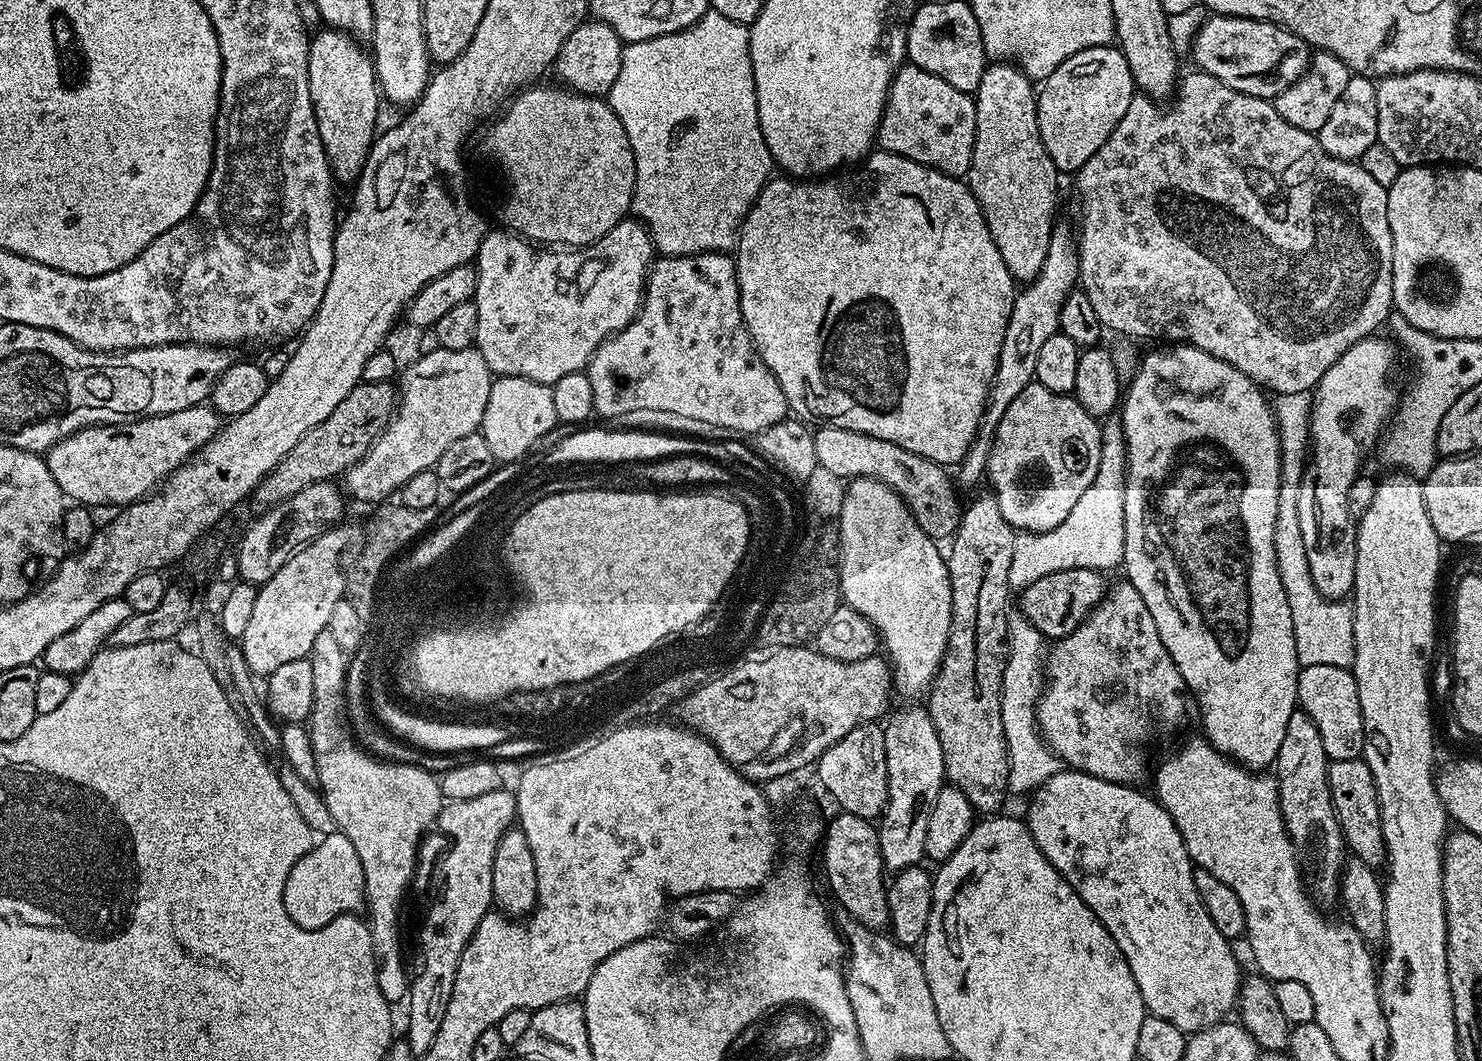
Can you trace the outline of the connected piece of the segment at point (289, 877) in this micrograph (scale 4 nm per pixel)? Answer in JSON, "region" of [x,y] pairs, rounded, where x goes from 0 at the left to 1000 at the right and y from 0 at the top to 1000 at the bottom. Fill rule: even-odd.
{"region":[[[227,782],[217,789],[209,803],[198,811],[192,823],[190,850],[194,864],[205,877],[215,877],[225,864],[244,861],[248,853],[246,824],[236,790]]]}

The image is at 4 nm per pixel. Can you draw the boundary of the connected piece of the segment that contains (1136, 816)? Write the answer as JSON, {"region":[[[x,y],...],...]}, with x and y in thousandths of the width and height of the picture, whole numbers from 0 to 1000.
{"region":[[[717,726],[708,733],[703,742],[696,747],[694,754],[696,755],[694,758],[692,776],[698,794],[700,794],[700,801],[703,801],[703,805],[711,816],[711,820],[714,820],[717,824],[717,828],[719,828],[719,831],[722,831],[722,835],[727,843],[727,846],[730,846],[730,850],[733,850],[733,854],[735,854],[735,858],[738,858],[738,861],[742,866],[744,873],[746,873],[746,877],[752,884],[754,895],[757,895],[757,899],[762,910],[762,918],[765,918],[765,926],[768,926],[768,933],[772,942],[773,951],[777,957],[787,959],[787,963],[791,963],[792,967],[795,967],[795,971],[798,971],[800,975],[810,973],[812,969],[824,964],[828,959],[826,957],[831,950],[832,953],[835,949],[837,941],[838,915],[837,916],[837,909],[834,906],[833,899],[831,898],[832,891],[823,879],[808,843],[806,815],[798,794],[798,786],[795,786],[795,779],[792,779],[789,767],[787,767],[787,763],[783,759],[782,754],[777,749],[775,749],[775,751],[771,750],[769,746],[769,745],[767,741],[752,739],[732,728]]]}

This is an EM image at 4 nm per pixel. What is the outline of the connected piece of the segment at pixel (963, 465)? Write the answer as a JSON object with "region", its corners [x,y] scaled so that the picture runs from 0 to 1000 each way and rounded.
{"region":[[[713,210],[710,217],[709,236],[706,239],[706,247],[703,247],[703,254],[692,270],[694,271],[692,275],[691,272],[686,274],[686,284],[682,292],[682,303],[679,307],[679,319],[676,319],[676,334],[673,334],[673,349],[669,357],[669,366],[664,384],[664,395],[661,397],[657,417],[646,438],[648,457],[659,456],[665,451],[671,409],[673,405],[673,398],[676,398],[676,390],[679,390],[682,379],[684,379],[684,375],[687,375],[687,371],[690,371],[690,368],[698,359],[700,330],[703,330],[703,325],[715,312],[717,285],[727,270],[729,262],[726,227],[724,216],[723,219],[719,212]]]}

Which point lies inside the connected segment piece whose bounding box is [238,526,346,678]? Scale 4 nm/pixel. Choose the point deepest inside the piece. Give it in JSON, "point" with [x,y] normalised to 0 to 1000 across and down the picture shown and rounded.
{"point":[196,574]}

